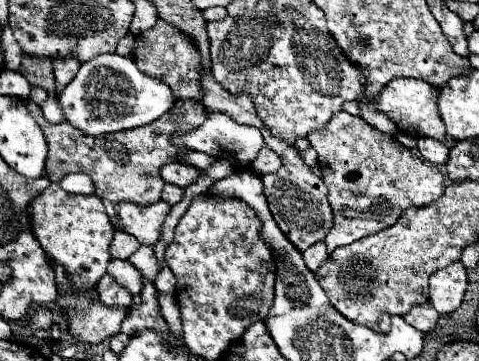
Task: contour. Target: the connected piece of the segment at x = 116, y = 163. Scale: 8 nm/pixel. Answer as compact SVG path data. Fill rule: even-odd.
M27 100L27 110L29 114L37 114L37 122L47 138L49 144L49 156L45 162L45 172L51 182L61 182L65 174L71 172L83 172L91 176L95 184L95 194L103 200L107 208L107 216L113 222L115 228L123 230L119 224L119 204L121 202L133 202L137 206L149 206L153 202L161 200L161 192L165 182L159 176L161 166L171 164L181 158L181 154L189 152L189 148L179 148L173 144L171 136L177 134L187 134L201 126L211 112L203 108L201 102L197 100L177 100L169 112L165 112L159 120L131 128L131 130L121 130L115 134L91 138L85 134L79 134L71 124L61 122L61 124L49 124L47 120L39 118L39 106L33 100Z

